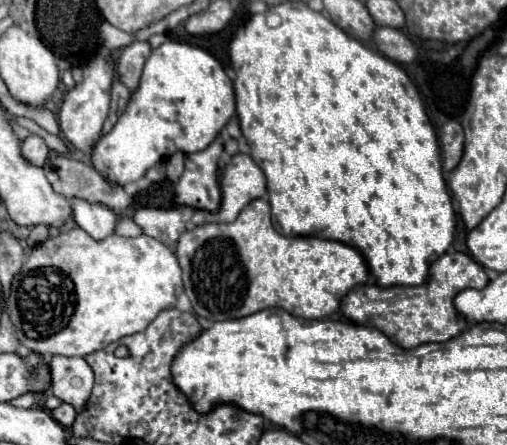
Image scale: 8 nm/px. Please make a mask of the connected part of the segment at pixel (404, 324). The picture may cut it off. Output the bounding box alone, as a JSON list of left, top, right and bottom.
[342,253,488,349]

